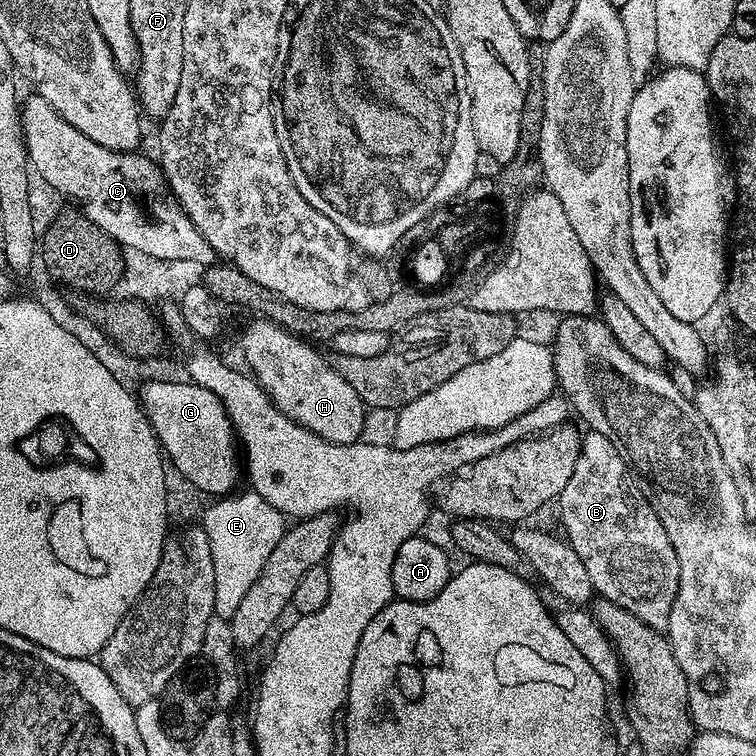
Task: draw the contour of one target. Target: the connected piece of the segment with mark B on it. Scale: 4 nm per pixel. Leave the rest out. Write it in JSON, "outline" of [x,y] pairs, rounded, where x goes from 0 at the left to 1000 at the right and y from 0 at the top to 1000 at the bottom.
{"outline":[[[774,570],[767,579],[765,611],[759,611],[754,638],[749,638],[738,657],[741,688],[746,692],[745,708],[759,733],[765,733],[770,741],[770,749],[775,749],[775,759],[780,759],[784,779],[798,792],[823,802],[823,807],[831,807],[854,828],[878,833],[886,823],[886,802],[892,802],[892,791],[897,786],[897,738],[861,665],[852,663],[851,667],[836,652],[836,646],[831,642],[831,624],[833,626],[832,615],[812,585],[802,579],[802,574]]]}

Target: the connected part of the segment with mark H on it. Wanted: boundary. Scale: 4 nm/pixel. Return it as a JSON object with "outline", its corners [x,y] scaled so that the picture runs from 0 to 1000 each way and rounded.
{"outline":[[[348,421],[335,422],[335,429],[323,439],[323,476],[327,491],[343,505],[347,516],[362,532],[378,553],[394,558],[405,569],[421,574],[421,579],[435,582],[438,587],[470,587],[481,571],[481,545],[484,536],[468,521],[468,511],[452,500],[452,495],[442,491],[433,475],[427,476],[417,466],[414,456],[406,448],[397,448],[389,440],[370,434],[361,423]]]}

